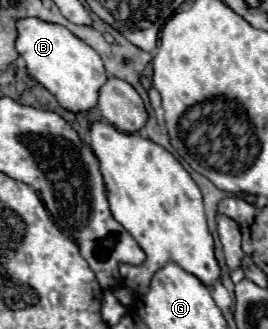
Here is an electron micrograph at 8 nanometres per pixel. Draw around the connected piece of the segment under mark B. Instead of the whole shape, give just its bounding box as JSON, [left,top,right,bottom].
[16,18,108,112]

